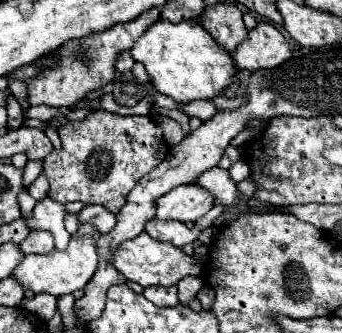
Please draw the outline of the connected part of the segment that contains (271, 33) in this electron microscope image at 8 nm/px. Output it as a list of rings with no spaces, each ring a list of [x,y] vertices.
[[[259,22],[249,30],[247,38],[239,44],[233,54],[237,70],[277,68],[291,58],[291,50],[283,34],[271,22]]]

